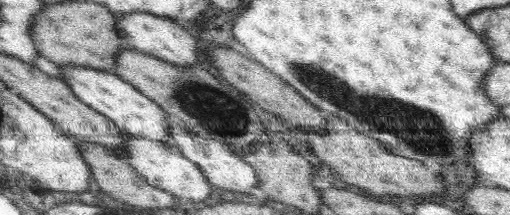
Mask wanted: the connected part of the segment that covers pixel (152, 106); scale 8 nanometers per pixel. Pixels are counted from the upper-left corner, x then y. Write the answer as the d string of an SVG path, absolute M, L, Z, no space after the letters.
M62 66L61 74L63 78L60 80L64 80L70 86L76 98L110 118L123 133L138 138L171 142L166 112L154 100L144 95L144 92L140 92L120 76L111 71L76 66Z

